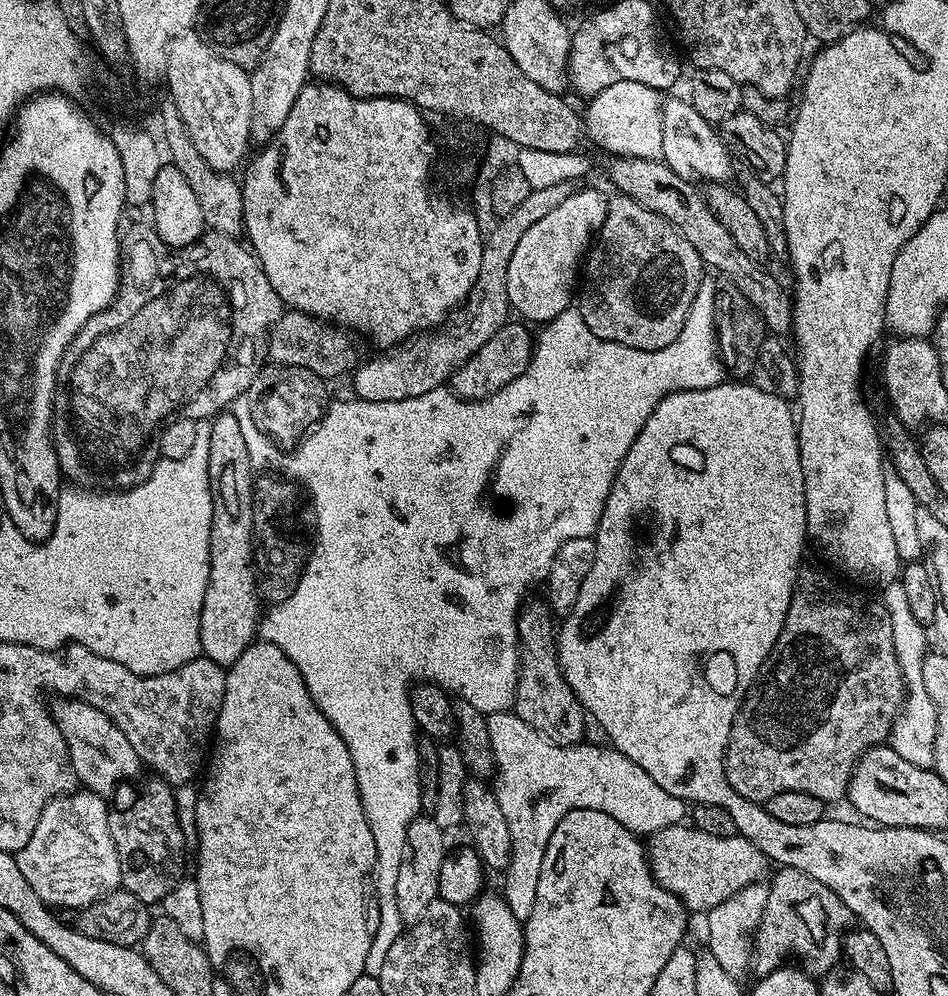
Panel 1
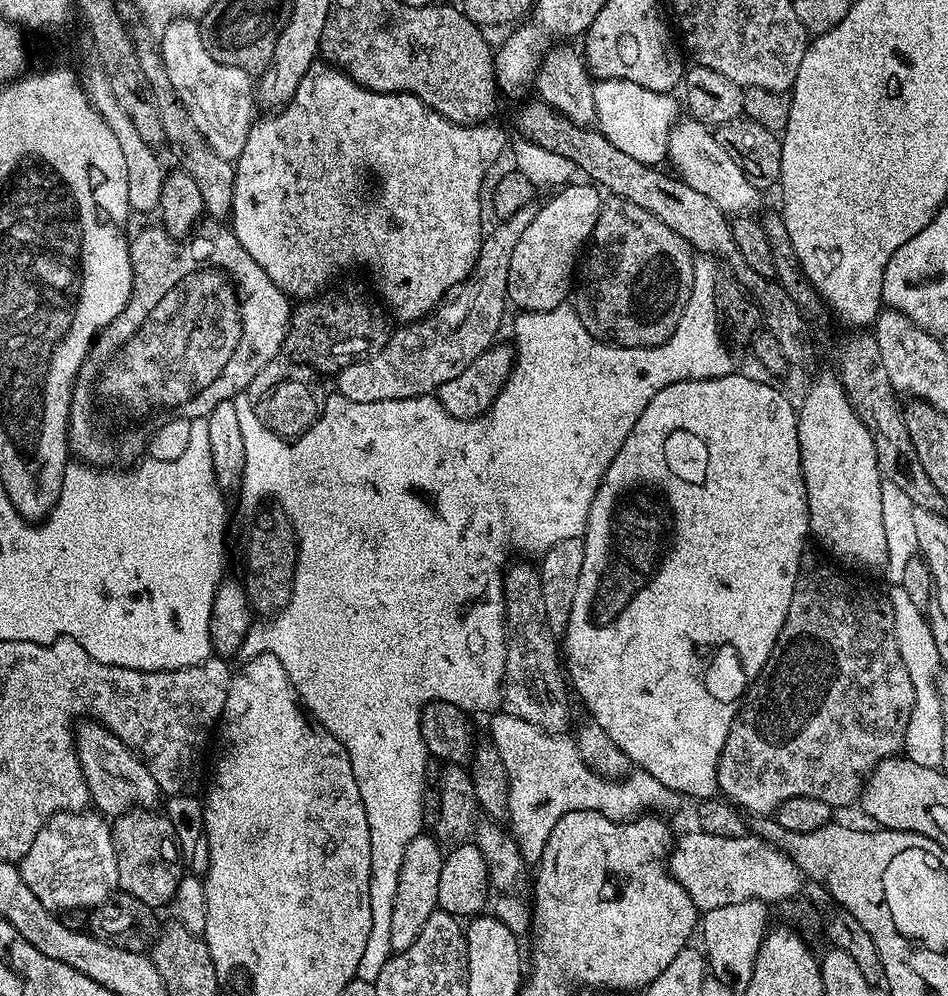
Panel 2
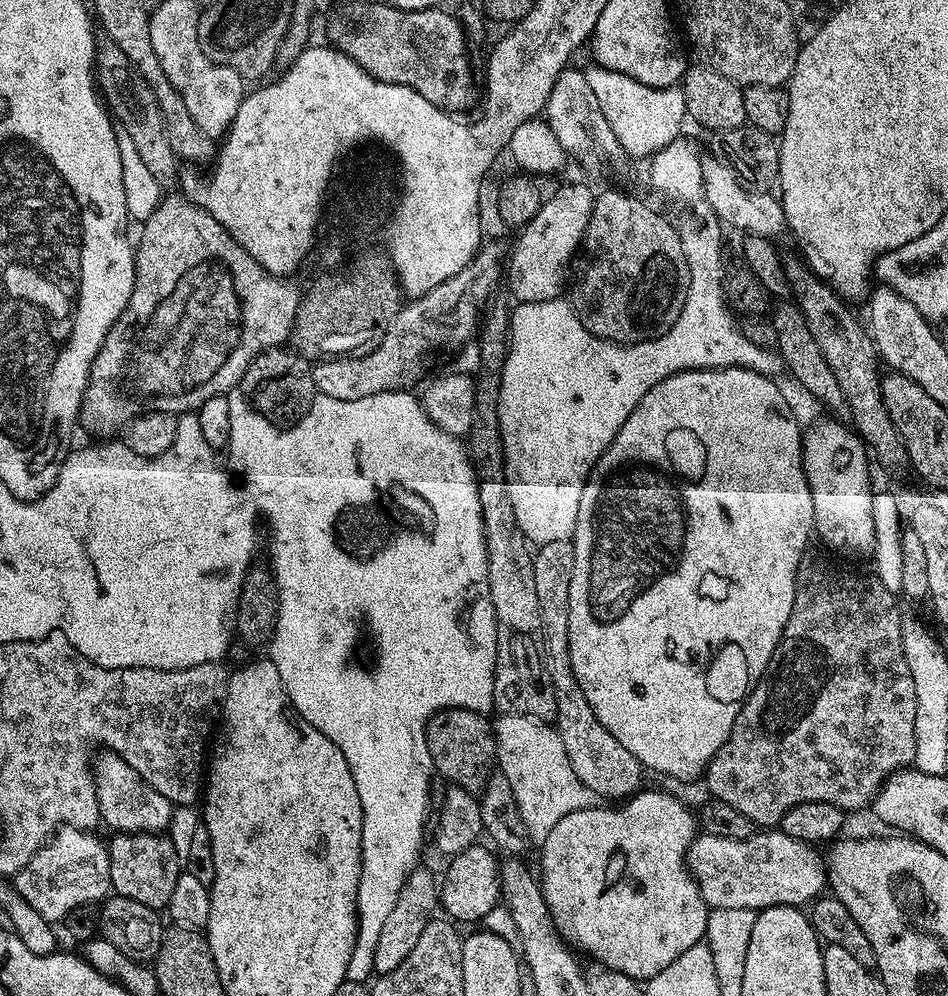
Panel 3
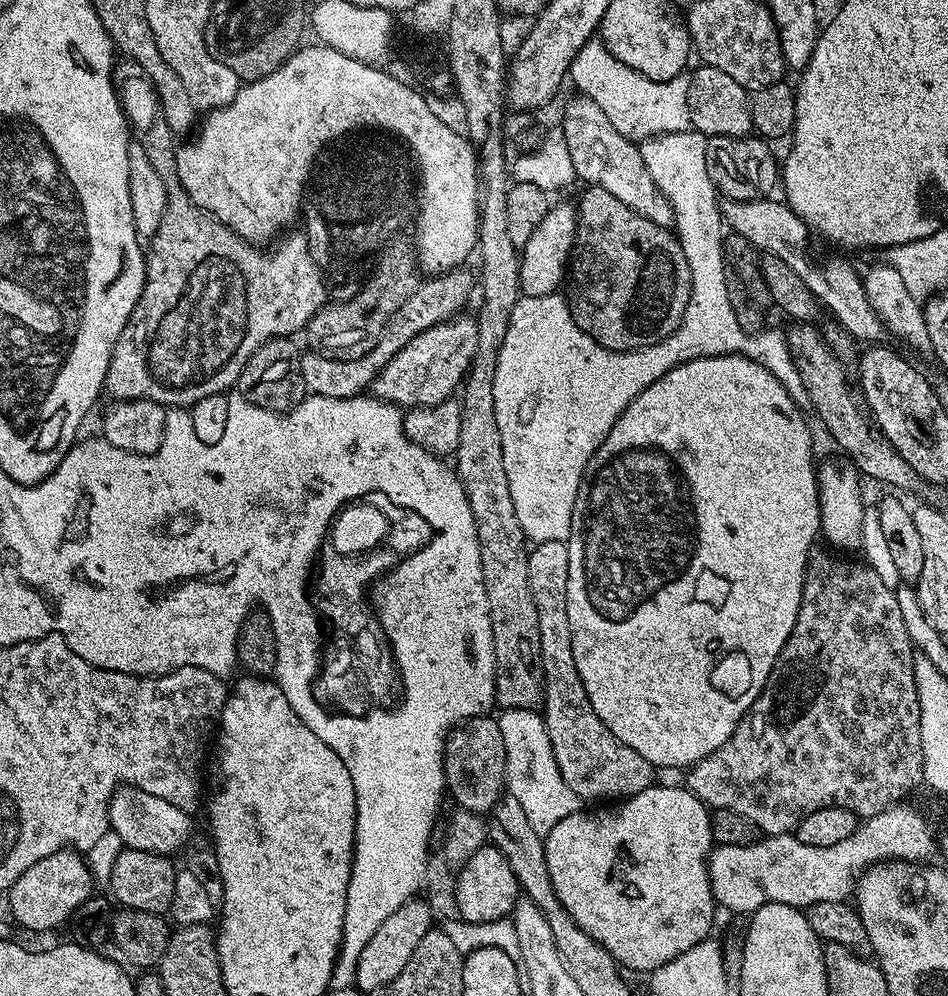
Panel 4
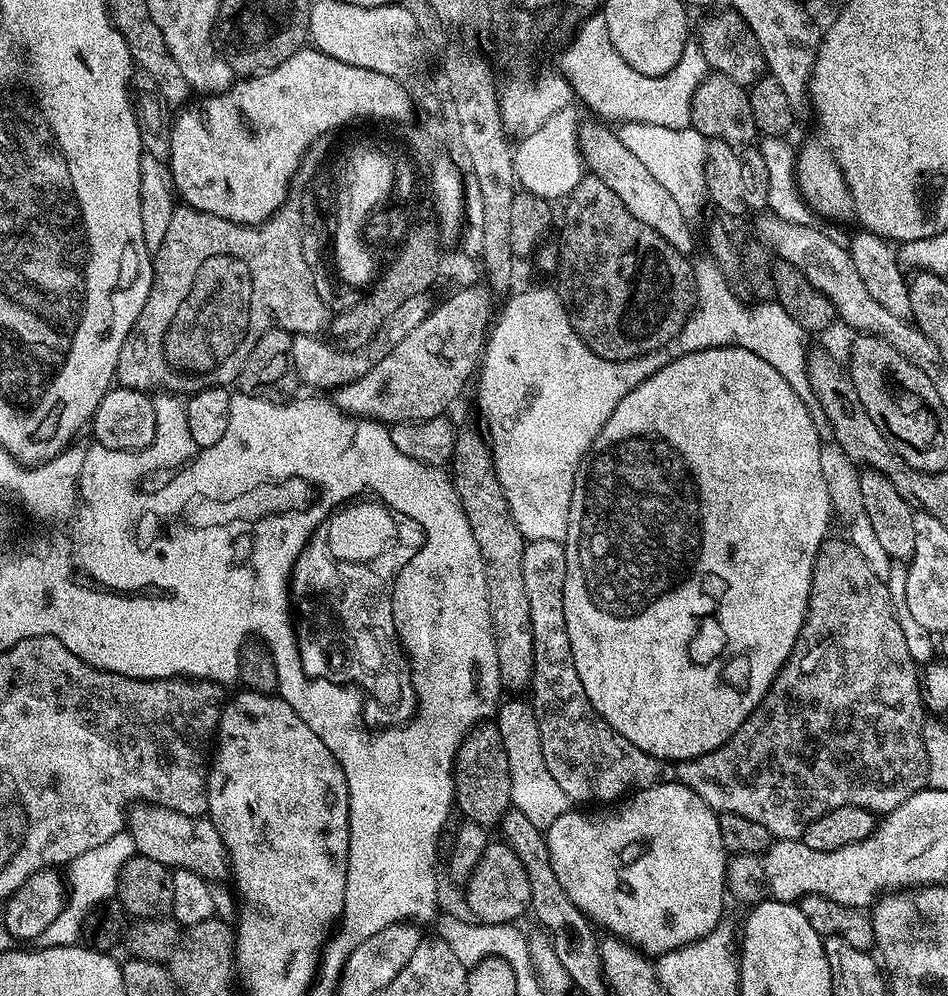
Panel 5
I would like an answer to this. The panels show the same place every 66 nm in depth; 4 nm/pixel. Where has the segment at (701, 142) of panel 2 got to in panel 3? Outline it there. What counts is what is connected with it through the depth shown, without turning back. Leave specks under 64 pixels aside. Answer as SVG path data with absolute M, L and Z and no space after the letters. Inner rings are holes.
M705 155L701 162L704 179L704 200L721 225L737 228L740 234L777 238L785 235L784 208L775 195L768 190L749 190L733 168L715 155ZM716 159L716 160L715 160ZM748 191L748 192L747 192Z

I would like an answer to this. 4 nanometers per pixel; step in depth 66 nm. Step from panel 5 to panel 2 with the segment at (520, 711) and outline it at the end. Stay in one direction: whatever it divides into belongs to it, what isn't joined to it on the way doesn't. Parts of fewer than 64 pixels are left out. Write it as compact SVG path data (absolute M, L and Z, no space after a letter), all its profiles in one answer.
M503 710L497 711L491 720L490 739L492 745L498 750L498 754L502 754L502 762L506 762L506 770L510 778L507 823L510 825L512 839L518 842L518 846L522 850L524 861L540 861L542 850L546 850L546 842L550 842L550 830L554 830L554 826L558 826L558 818L562 818L574 810L600 812L606 818L623 822L635 820L651 812L668 814L664 812L676 812L680 808L680 803L682 803L680 793L670 790L670 786L662 786L662 782L658 782L658 778L646 774L643 770L629 771L623 779L600 776L593 772L580 756L575 739L571 735L543 732L537 724L526 722Z

